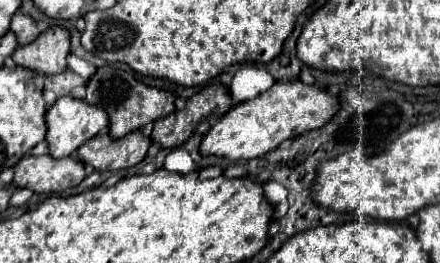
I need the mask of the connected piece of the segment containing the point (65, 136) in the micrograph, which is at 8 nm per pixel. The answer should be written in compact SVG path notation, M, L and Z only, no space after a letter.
M60 97L50 109L48 109L48 133L46 139L50 143L50 155L52 157L68 157L72 155L84 141L96 137L100 131L108 129L108 113L102 111L98 105L90 105L84 99L74 97Z

